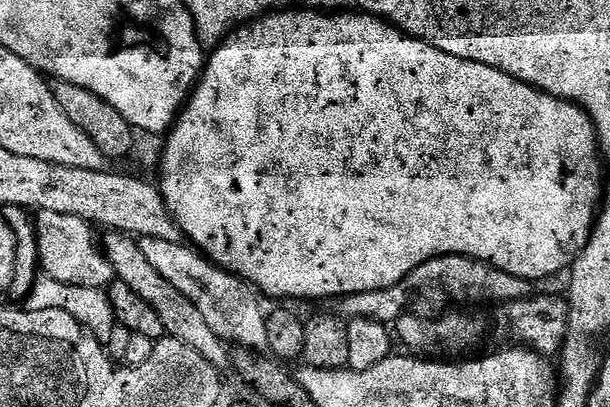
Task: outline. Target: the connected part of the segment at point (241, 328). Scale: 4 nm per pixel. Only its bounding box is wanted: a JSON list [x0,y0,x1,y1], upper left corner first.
[139,236,270,350]

